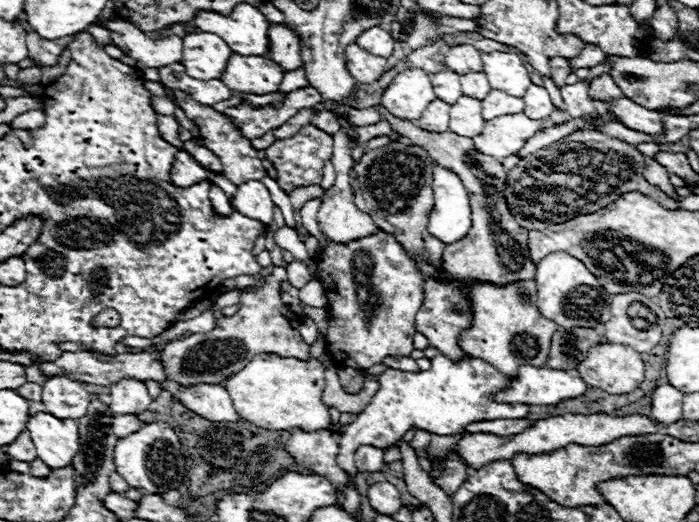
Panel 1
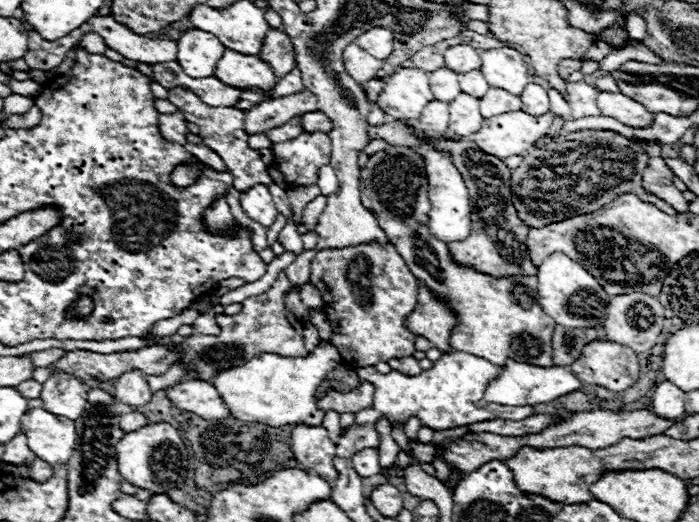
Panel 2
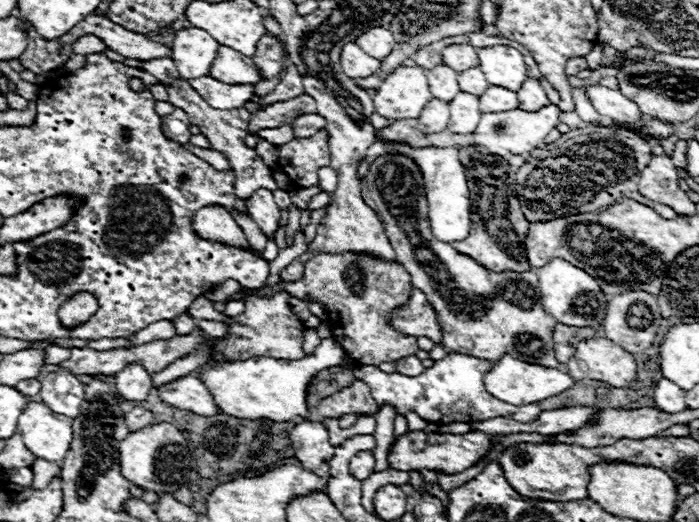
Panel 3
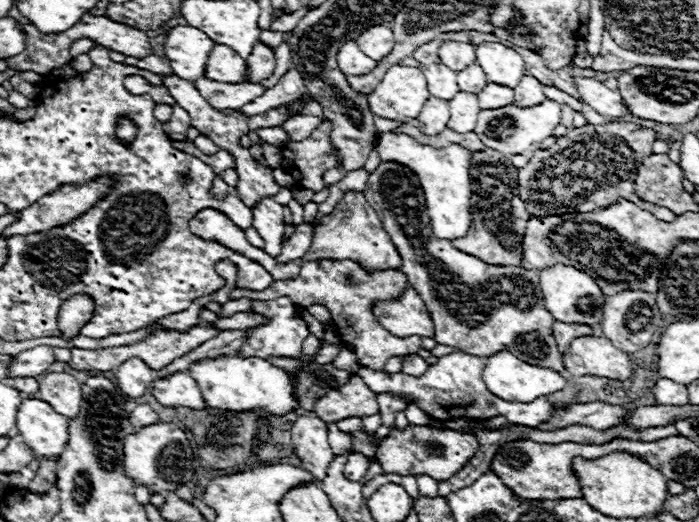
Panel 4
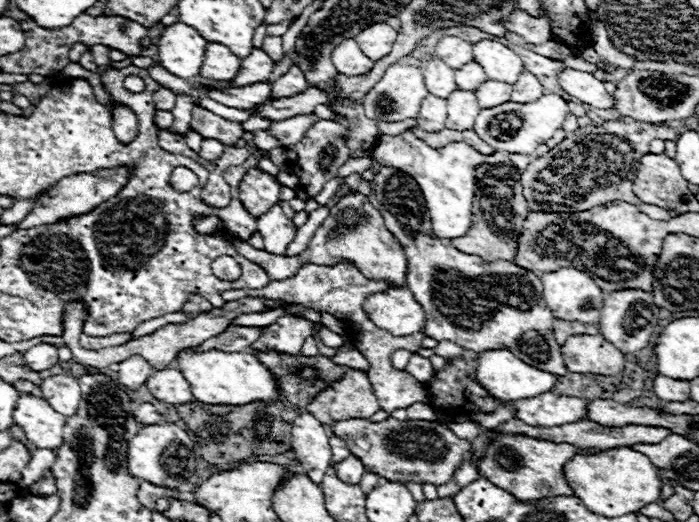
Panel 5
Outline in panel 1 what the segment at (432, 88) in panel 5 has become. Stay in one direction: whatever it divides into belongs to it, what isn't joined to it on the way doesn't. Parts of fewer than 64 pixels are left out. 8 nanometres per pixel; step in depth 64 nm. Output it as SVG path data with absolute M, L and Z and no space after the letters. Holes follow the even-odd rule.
M442 70L438 74L430 74L430 82L434 86L436 98L452 104L462 96L462 88L460 88L460 76L454 74L452 70Z

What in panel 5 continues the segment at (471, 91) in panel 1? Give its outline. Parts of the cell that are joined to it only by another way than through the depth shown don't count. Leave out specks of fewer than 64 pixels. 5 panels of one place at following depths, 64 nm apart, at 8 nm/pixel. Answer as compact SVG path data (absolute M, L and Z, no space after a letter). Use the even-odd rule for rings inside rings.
M468 62L460 70L456 70L454 76L460 90L472 90L472 92L476 92L488 80L478 62Z

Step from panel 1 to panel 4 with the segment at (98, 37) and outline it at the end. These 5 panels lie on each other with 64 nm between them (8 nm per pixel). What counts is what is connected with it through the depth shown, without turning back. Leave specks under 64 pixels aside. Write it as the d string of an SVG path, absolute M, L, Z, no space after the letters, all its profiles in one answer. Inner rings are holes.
M82 38L80 42L74 42L74 44L72 44L72 48L70 48L70 56L76 58L78 54L88 54L92 48L96 48L96 44L94 44L92 40L88 40L88 38Z

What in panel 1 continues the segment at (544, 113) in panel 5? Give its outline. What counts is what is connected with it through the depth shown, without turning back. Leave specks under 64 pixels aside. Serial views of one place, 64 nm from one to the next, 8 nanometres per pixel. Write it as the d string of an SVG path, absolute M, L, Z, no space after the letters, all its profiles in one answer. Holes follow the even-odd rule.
M524 112L508 114L484 122L482 134L474 136L472 140L476 150L480 150L482 154L502 160L510 154L516 154L524 146L524 142L532 138L534 132L540 128L542 120L532 120Z

